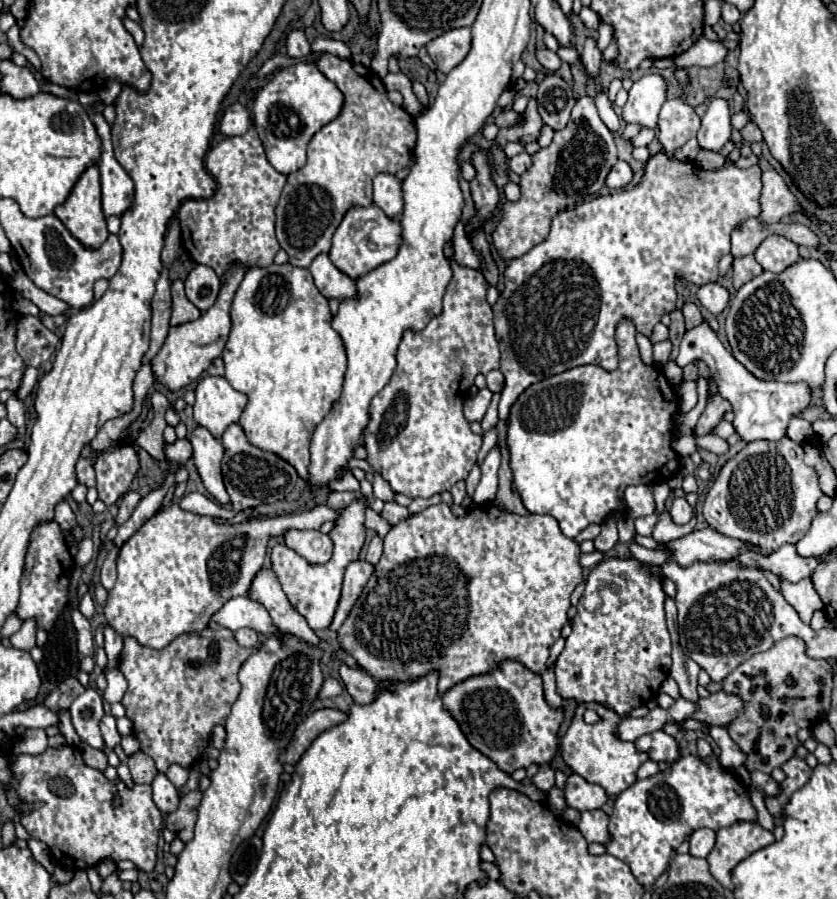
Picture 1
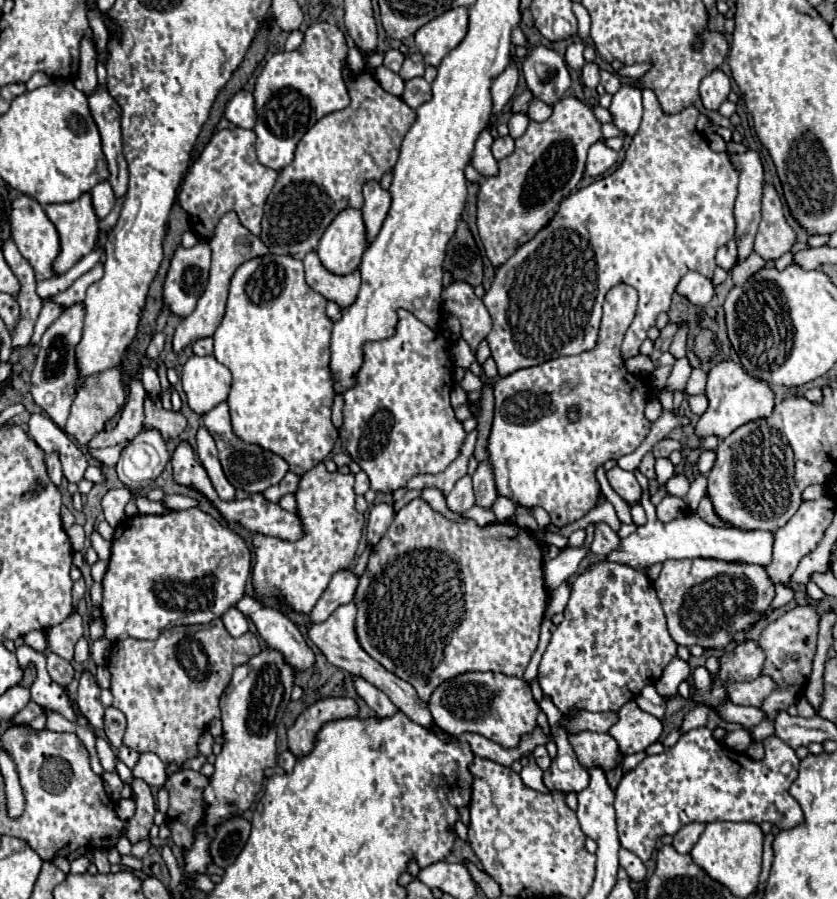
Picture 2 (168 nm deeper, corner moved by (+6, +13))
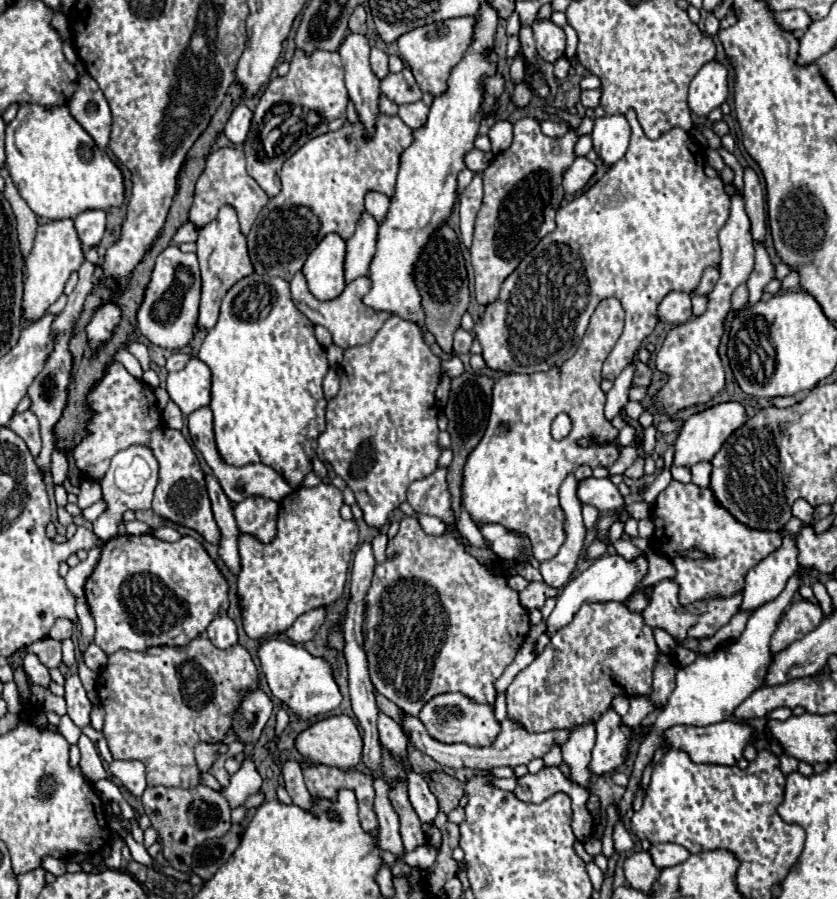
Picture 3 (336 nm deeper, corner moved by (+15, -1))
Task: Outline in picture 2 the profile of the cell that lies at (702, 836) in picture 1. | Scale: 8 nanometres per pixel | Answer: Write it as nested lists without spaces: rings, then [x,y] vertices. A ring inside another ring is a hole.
[[[693,822],[693,824],[683,826],[683,828],[673,836],[673,846],[675,846],[675,850],[681,852],[681,854],[691,852],[691,848],[697,844],[697,840],[699,840],[699,836],[701,836],[703,830],[705,830],[705,824],[701,824],[701,822]]]

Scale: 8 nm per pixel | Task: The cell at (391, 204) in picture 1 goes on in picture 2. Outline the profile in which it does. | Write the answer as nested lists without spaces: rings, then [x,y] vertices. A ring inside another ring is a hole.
[[[369,180],[363,186],[363,196],[365,196],[363,218],[365,218],[365,226],[367,226],[367,240],[371,242],[377,236],[377,232],[381,230],[381,222],[385,220],[385,214],[389,212],[391,194],[385,188],[381,188],[381,184],[377,180]]]

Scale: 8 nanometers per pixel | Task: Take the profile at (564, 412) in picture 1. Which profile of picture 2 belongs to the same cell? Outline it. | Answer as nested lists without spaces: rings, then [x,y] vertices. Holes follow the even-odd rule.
[[[621,284],[621,286],[615,286],[609,290],[605,302],[603,302],[603,320],[601,320],[601,332],[599,332],[599,342],[597,342],[597,348],[589,350],[589,352],[581,352],[577,356],[563,356],[563,358],[555,358],[555,360],[549,360],[545,364],[539,364],[539,366],[533,366],[533,368],[523,368],[523,370],[517,370],[505,378],[499,378],[495,382],[495,420],[493,420],[493,430],[491,430],[491,436],[489,436],[489,462],[493,466],[493,472],[495,472],[495,482],[497,482],[497,492],[513,502],[519,502],[523,506],[541,506],[549,512],[551,516],[551,522],[555,526],[567,526],[579,518],[583,518],[597,502],[599,498],[599,482],[595,478],[595,472],[599,466],[603,466],[607,460],[619,460],[621,456],[625,454],[631,454],[635,448],[641,446],[641,442],[647,438],[649,430],[651,430],[651,422],[645,418],[645,406],[647,402],[651,400],[651,384],[649,380],[643,376],[633,376],[627,368],[625,368],[625,360],[621,358],[621,342],[623,342],[623,336],[629,328],[629,324],[633,322],[635,318],[635,308],[637,308],[637,290],[633,290],[631,286],[627,284]],[[575,410],[579,414],[579,418],[573,422],[569,420],[569,412]]]

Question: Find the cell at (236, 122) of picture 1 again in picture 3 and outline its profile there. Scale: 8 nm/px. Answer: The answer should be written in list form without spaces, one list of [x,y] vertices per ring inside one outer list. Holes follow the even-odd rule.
[[[240,104],[234,108],[232,116],[228,118],[226,122],[226,128],[224,128],[224,134],[234,142],[234,144],[242,144],[248,136],[248,130],[250,130],[250,120],[252,120],[252,112]]]

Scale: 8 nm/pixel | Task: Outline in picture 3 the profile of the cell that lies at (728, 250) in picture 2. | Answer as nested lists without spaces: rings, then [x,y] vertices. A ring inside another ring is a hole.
[[[706,268],[702,280],[700,280],[700,284],[696,286],[696,290],[692,292],[692,296],[706,296],[706,294],[714,288],[716,280],[718,280],[718,268]]]

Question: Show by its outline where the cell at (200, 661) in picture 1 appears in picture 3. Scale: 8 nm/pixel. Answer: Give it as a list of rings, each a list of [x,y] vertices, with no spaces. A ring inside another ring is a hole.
[[[198,636],[198,638],[190,640],[186,646],[176,646],[176,648],[158,646],[158,648],[148,648],[144,652],[118,650],[118,652],[114,652],[108,658],[108,666],[100,672],[100,678],[98,678],[98,696],[100,696],[100,704],[104,708],[104,728],[102,728],[102,734],[108,740],[108,746],[110,746],[110,752],[112,752],[114,758],[144,762],[148,786],[160,786],[162,784],[162,786],[174,786],[174,788],[194,788],[200,782],[200,770],[198,770],[196,760],[194,760],[194,746],[198,742],[218,742],[218,740],[222,740],[224,734],[232,728],[232,720],[234,720],[234,716],[236,716],[244,696],[250,690],[256,690],[256,688],[258,688],[256,666],[252,662],[248,650],[244,646],[240,646],[240,644],[234,644],[234,646],[226,648],[226,650],[220,650],[206,636]]]

